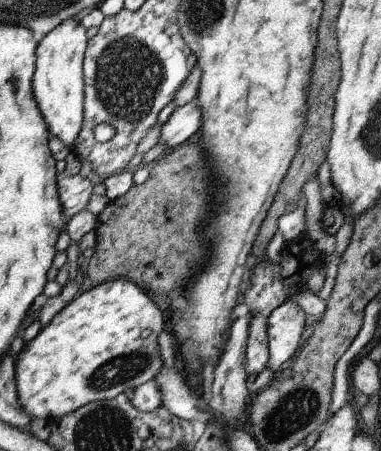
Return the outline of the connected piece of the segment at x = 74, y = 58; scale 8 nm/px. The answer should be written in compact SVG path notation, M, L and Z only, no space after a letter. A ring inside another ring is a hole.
M76 17L66 19L60 26L46 33L38 43L37 48L37 72L33 80L33 93L37 99L38 108L49 125L50 134L57 136L70 147L74 147L78 140L81 128L84 124L85 104L85 72L82 72L82 58L85 58L86 28L76 22Z

